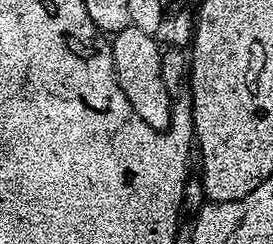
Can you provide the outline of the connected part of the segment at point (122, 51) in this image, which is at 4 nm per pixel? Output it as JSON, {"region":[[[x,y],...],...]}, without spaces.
{"region":[[[126,28],[114,33],[110,41],[113,54],[113,66],[117,74],[117,82],[129,98],[129,106],[137,113],[141,122],[153,126],[153,130],[166,132],[171,124],[171,104],[173,98],[165,90],[165,82],[161,82],[161,44],[155,36],[145,34],[145,30]]]}

